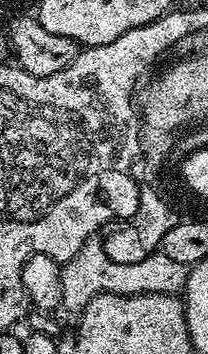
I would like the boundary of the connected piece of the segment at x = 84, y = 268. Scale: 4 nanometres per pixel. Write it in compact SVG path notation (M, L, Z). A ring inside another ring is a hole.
M93 238L84 243L82 250L74 254L61 267L62 308L63 311L79 314L98 294L118 294L137 296L138 294L176 294L188 281L189 265L166 258L163 250L142 258L142 262L114 262L106 254L103 243Z

